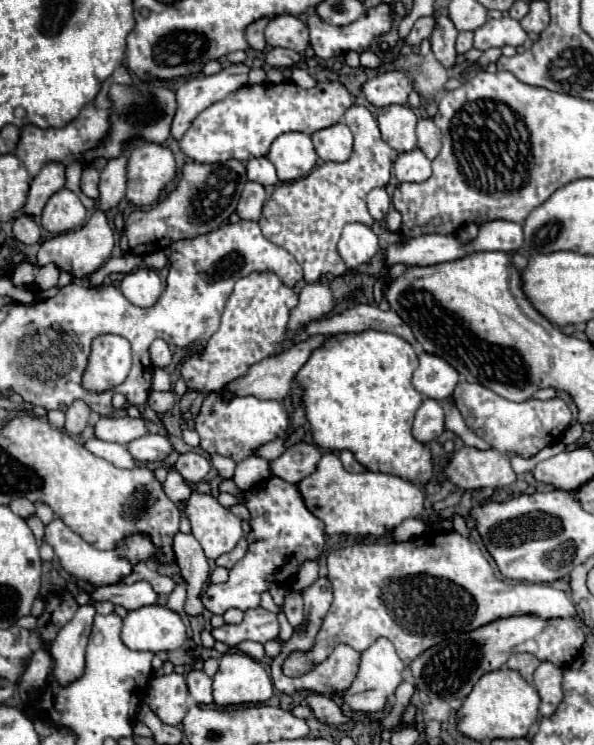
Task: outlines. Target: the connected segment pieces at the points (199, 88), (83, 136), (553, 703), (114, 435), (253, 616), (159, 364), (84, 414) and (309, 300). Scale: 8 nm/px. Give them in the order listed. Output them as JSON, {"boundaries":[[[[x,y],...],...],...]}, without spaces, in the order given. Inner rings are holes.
{"boundaries":[[[[227,65],[223,71],[215,75],[195,75],[193,79],[187,79],[177,89],[177,113],[171,125],[171,137],[179,141],[193,119],[207,109],[209,105],[221,101],[227,97],[227,93],[237,91],[247,83],[249,67],[247,65]]],[[[121,65],[119,69],[115,69],[115,73],[105,81],[105,85],[101,87],[101,91],[97,93],[93,105],[87,103],[81,113],[65,127],[61,129],[39,129],[35,125],[25,125],[21,129],[21,137],[19,137],[19,143],[15,147],[15,157],[25,165],[25,169],[29,169],[29,175],[35,177],[43,165],[51,163],[51,161],[61,161],[67,165],[67,189],[75,191],[79,197],[81,197],[81,203],[87,207],[87,209],[93,209],[95,207],[95,201],[89,199],[87,195],[81,193],[79,189],[79,179],[81,179],[81,171],[83,171],[83,159],[81,159],[81,153],[95,147],[103,135],[109,131],[109,97],[107,97],[107,91],[109,91],[109,85],[111,83],[121,83],[121,85],[131,85],[133,83],[133,77],[129,73],[129,69],[125,65]]],[[[541,663],[533,673],[533,681],[535,681],[535,687],[541,697],[539,713],[543,717],[551,715],[563,699],[561,679],[563,679],[563,669],[553,663]]],[[[101,417],[95,423],[95,437],[101,441],[111,441],[111,443],[129,443],[137,437],[143,437],[147,433],[145,421],[133,419],[133,417]]],[[[257,607],[257,609],[247,609],[245,619],[239,625],[223,625],[219,629],[213,629],[211,633],[217,641],[225,643],[227,647],[235,647],[241,641],[267,643],[279,637],[279,623],[275,613]]],[[[156,339],[152,342],[149,354],[154,368],[165,368],[172,362],[170,345],[162,339]]],[[[75,401],[69,409],[67,409],[67,421],[65,421],[65,431],[71,435],[79,435],[91,417],[91,409],[85,405],[85,401]]],[[[307,283],[301,289],[297,307],[293,307],[293,313],[289,313],[287,331],[303,329],[309,321],[321,319],[323,315],[331,313],[335,309],[335,305],[337,305],[337,301],[327,283]]]]}

